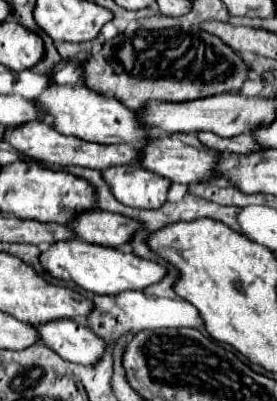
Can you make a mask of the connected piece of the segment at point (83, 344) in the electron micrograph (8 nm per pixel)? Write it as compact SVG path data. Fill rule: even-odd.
M53 321L53 325L37 325L41 343L53 349L59 357L91 365L103 355L103 341L79 321Z

